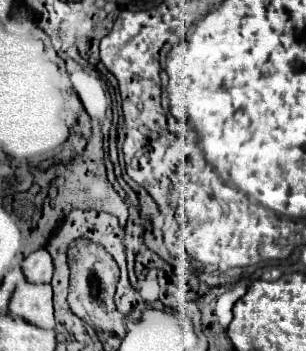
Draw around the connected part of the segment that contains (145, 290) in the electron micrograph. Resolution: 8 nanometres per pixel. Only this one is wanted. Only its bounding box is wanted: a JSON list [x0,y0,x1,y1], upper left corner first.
[138,279,160,303]

